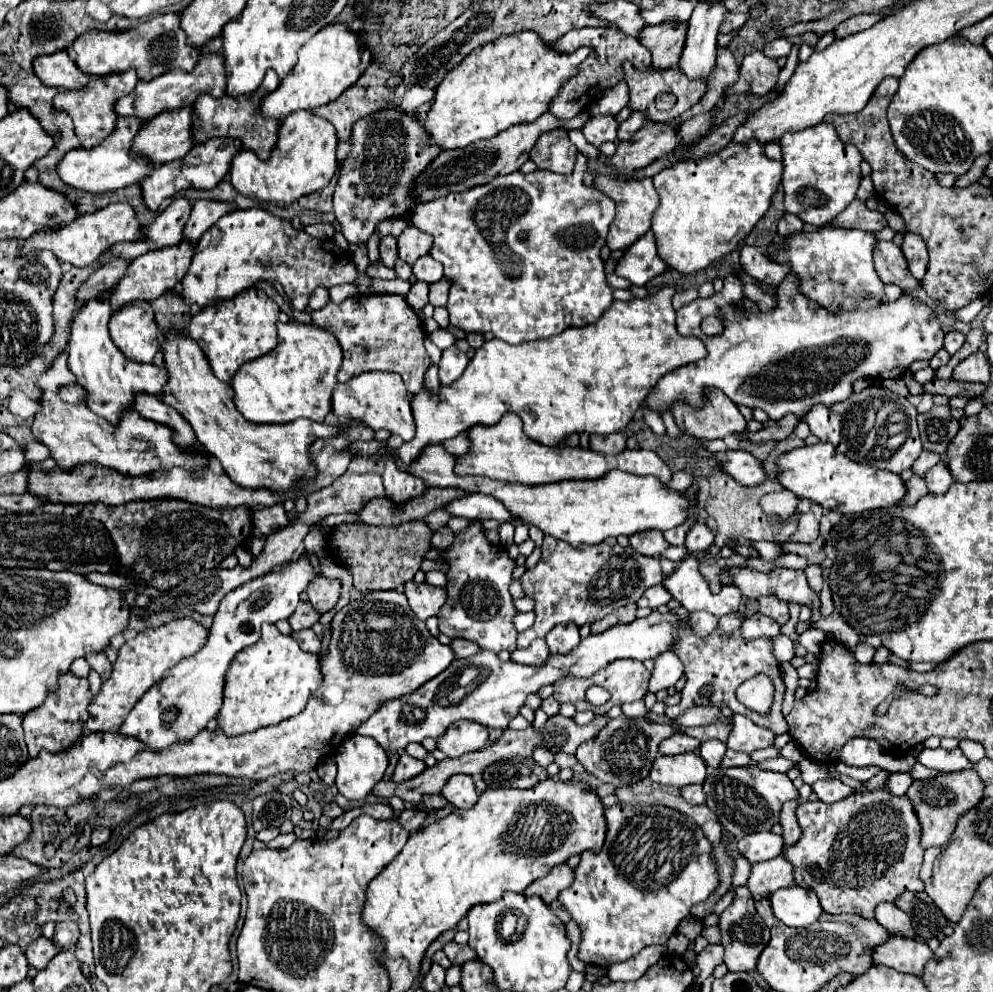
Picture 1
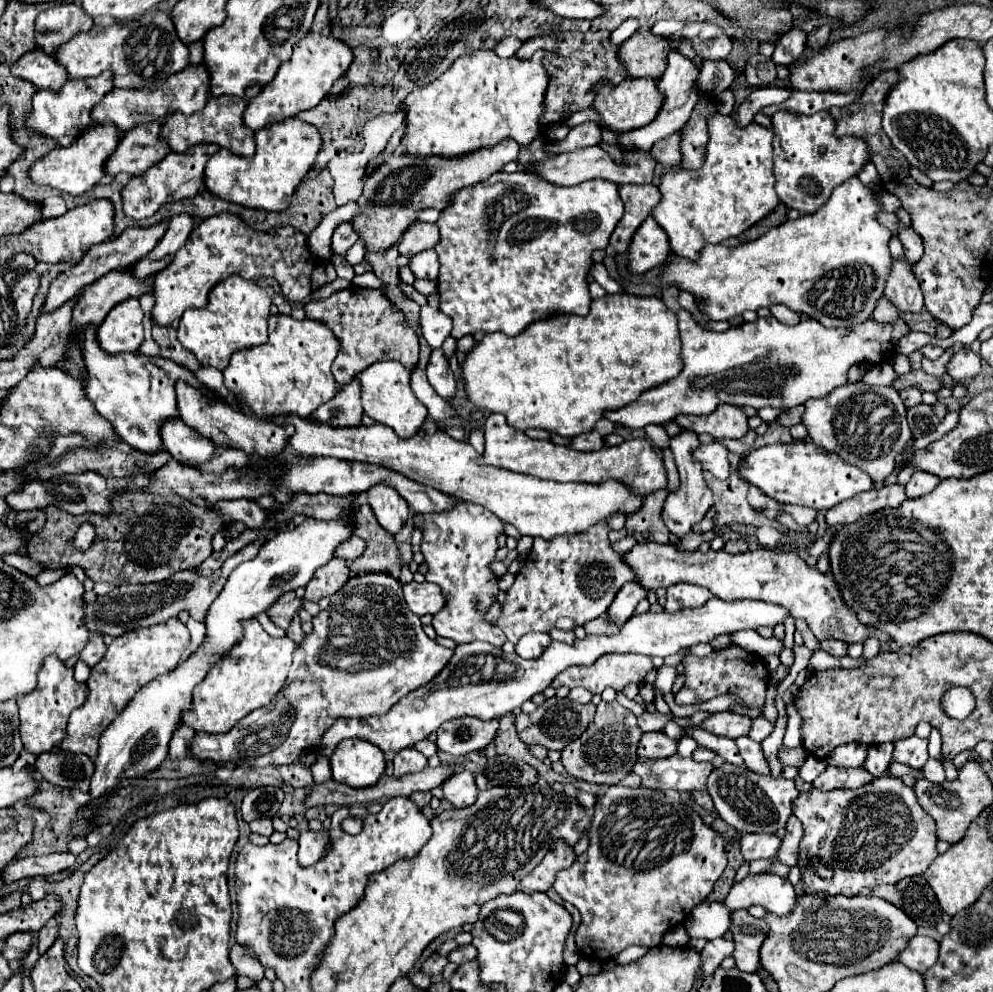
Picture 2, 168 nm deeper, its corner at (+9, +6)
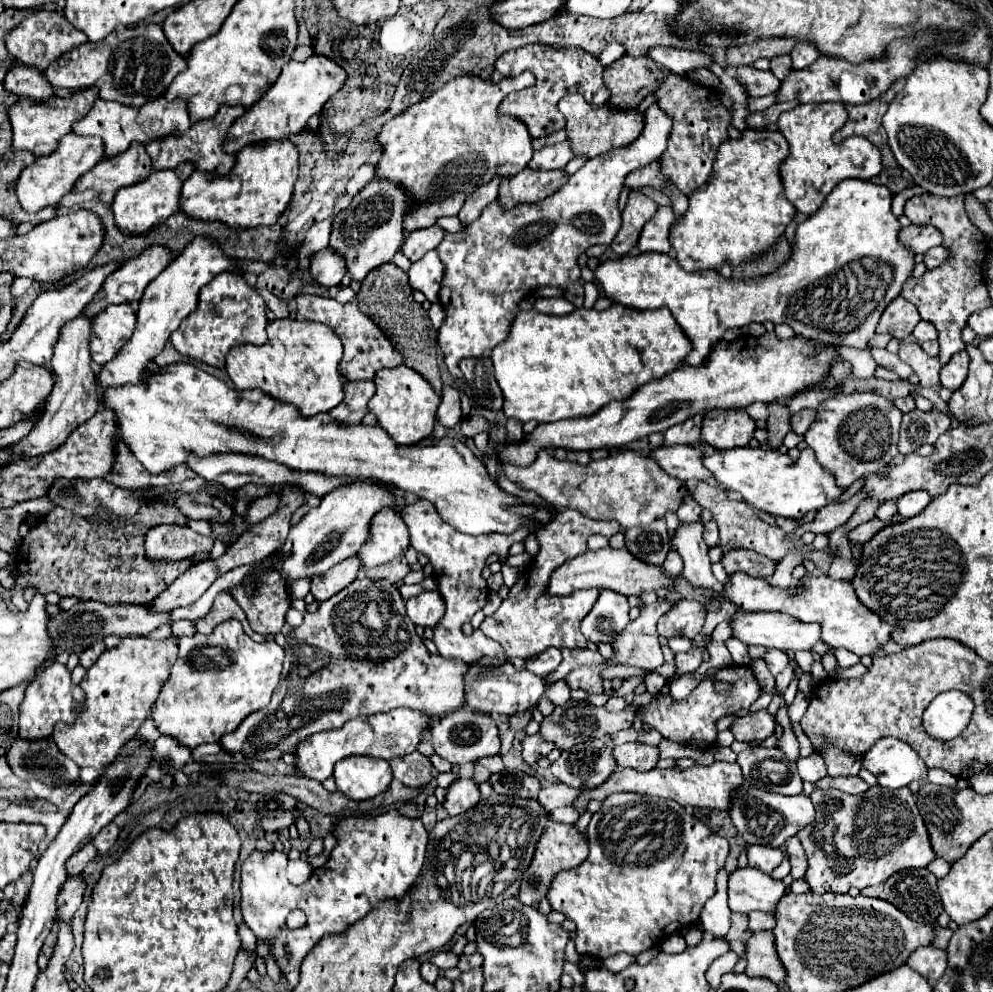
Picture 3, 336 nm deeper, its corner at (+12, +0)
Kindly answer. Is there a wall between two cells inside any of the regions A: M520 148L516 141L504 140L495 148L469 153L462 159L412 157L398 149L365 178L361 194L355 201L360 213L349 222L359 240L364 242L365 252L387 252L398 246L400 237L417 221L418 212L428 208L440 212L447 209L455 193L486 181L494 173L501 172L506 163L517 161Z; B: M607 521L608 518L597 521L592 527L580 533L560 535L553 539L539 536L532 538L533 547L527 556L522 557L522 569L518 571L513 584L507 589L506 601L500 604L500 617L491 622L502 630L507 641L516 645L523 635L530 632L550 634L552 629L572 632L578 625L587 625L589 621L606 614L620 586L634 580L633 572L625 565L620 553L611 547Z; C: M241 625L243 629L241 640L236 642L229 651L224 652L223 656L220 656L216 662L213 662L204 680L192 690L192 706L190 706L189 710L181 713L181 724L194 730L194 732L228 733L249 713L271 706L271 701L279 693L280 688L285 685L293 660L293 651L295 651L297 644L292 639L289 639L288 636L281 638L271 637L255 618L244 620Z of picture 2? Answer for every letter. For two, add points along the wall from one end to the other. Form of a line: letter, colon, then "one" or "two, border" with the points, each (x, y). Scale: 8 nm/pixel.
A: one
B: one
C: one

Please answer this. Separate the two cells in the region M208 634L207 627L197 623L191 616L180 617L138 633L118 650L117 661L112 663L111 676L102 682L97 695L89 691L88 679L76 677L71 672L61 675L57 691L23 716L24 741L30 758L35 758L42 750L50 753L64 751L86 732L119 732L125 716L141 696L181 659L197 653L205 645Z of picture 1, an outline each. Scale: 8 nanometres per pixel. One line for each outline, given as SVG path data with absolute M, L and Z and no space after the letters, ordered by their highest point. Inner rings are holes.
M187 616L146 629L124 643L118 650L117 661L112 663L111 676L102 682L100 691L88 703L88 720L85 722L84 732L119 732L125 716L141 696L181 659L197 653L205 645L208 634L207 627Z
M68 672L58 679L59 688L39 707L23 716L24 741L28 755L35 758L42 750L59 753L74 745L84 735L88 720L88 703L94 695L89 691L88 679L76 677Z

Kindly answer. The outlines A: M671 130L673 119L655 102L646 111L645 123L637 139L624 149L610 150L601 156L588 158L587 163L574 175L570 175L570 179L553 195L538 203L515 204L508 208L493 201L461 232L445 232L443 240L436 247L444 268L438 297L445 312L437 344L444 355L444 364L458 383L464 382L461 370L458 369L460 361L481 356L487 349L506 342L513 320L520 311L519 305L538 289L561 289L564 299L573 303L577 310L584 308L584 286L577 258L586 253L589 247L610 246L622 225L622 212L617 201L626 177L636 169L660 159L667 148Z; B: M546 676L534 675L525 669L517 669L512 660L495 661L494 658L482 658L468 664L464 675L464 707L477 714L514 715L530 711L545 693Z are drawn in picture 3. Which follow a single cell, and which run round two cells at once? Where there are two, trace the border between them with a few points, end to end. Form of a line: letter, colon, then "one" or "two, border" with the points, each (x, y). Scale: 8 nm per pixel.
A: one
B: one

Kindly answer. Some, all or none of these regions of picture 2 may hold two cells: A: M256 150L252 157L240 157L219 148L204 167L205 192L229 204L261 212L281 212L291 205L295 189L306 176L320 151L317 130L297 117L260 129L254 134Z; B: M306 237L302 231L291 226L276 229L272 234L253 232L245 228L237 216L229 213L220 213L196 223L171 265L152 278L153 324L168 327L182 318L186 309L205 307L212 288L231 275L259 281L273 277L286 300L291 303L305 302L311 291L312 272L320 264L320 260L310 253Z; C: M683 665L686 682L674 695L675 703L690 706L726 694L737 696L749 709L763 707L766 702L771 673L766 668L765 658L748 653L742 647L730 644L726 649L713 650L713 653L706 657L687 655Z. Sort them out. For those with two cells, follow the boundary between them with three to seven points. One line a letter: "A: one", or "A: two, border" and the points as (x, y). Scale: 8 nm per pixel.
A: one
B: one
C: one

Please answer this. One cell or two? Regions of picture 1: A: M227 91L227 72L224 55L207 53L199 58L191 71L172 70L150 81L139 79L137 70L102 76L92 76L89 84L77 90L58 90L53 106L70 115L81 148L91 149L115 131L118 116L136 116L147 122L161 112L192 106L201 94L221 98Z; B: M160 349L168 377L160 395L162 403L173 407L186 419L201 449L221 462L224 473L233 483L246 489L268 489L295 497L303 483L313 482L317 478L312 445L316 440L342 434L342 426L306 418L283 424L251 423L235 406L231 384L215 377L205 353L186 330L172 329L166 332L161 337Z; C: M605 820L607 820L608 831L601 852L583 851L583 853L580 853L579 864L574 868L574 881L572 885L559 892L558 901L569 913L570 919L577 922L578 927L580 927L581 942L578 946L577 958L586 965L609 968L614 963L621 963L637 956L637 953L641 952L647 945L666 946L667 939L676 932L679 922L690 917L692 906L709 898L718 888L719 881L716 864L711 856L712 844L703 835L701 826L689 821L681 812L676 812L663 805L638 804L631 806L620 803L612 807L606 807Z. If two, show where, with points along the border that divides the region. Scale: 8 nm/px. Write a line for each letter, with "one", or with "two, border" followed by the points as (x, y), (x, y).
A: two, border (140, 80), (115, 104), (114, 111), (118, 115)
B: one
C: one

